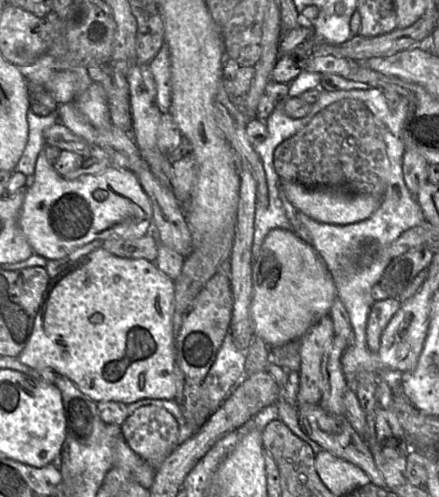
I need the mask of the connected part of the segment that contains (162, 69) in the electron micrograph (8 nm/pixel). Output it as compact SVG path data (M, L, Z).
M164 42L149 68L156 83L156 103L161 113L169 113L171 104L171 68L168 45Z

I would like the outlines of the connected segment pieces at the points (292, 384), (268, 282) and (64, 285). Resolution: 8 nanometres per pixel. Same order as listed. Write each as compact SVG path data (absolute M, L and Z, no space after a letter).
M289 373L288 381L284 387L280 388L280 393L275 404L278 407L278 419L299 438L307 442L316 454L322 447L312 440L302 429L299 423L296 395L298 391L299 373Z
M275 228L266 235L260 251L252 260L252 299L250 315L253 333L270 347L299 340L323 316L330 314L337 290L330 271L312 245L293 231Z
M101 246L50 280L29 341L18 358L20 363L31 369L47 367L67 377L96 403L118 401L129 404L143 398L174 400L173 310L174 281L154 262L118 257Z

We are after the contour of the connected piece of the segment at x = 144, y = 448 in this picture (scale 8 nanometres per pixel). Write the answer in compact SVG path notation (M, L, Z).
M162 407L137 408L126 417L120 429L128 446L156 469L178 445L179 424Z

